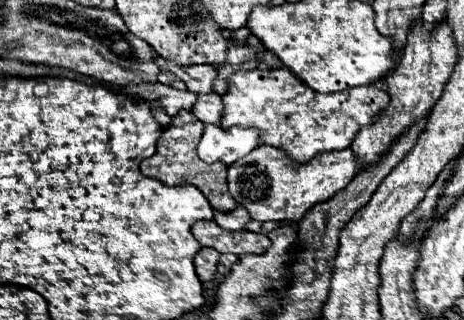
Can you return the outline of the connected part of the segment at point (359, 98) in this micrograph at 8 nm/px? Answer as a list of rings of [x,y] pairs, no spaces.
[[[254,69],[254,71],[236,71],[230,77],[230,87],[222,95],[224,101],[224,117],[222,127],[258,127],[260,141],[266,145],[274,145],[284,149],[292,159],[298,163],[306,163],[312,157],[328,151],[342,151],[350,147],[354,141],[354,135],[360,131],[360,127],[370,125],[374,121],[376,113],[384,109],[388,103],[388,93],[378,85],[360,85],[338,93],[318,93],[302,83],[290,69]]]

